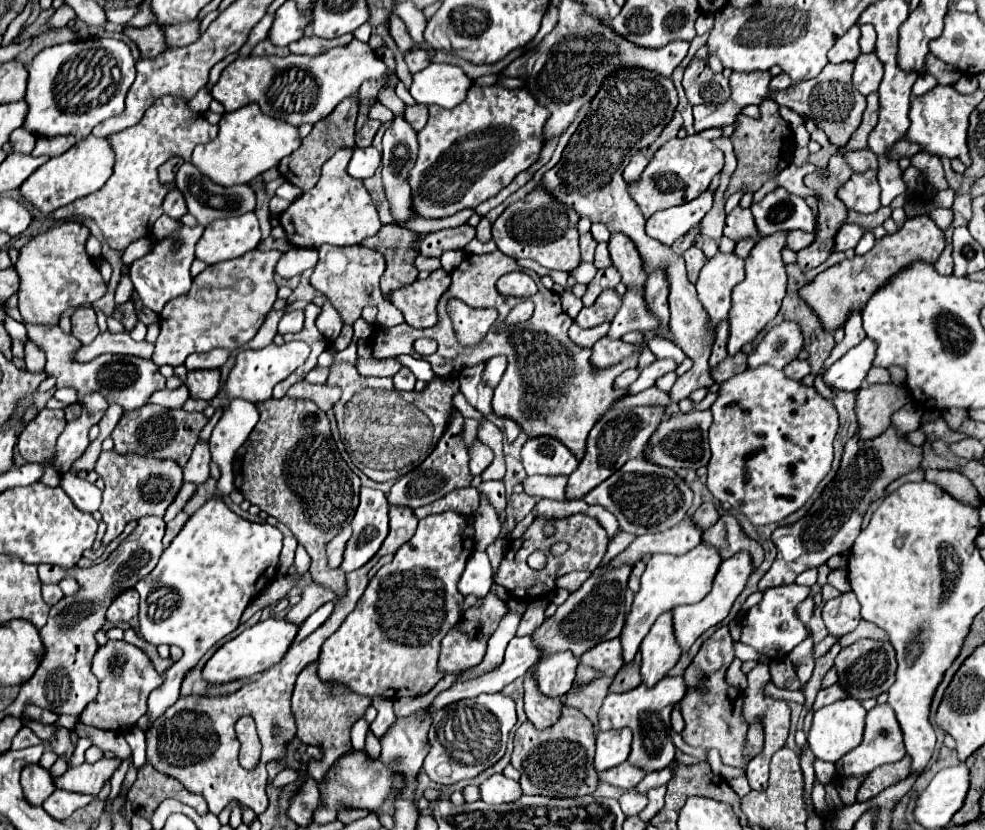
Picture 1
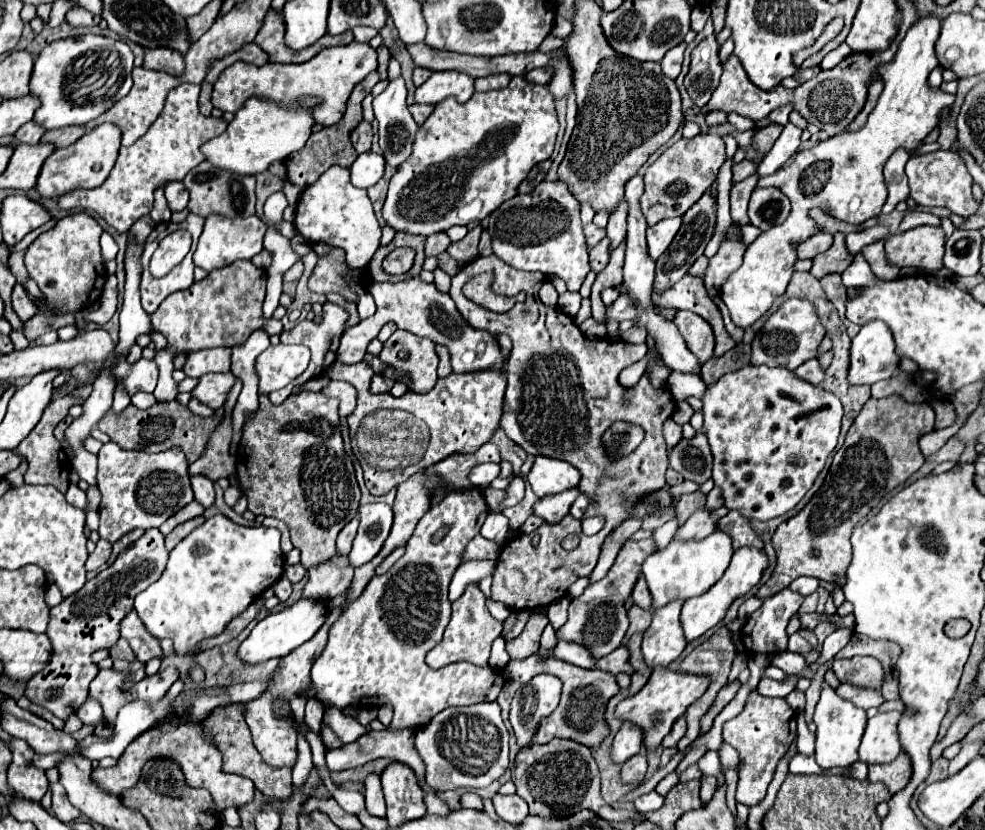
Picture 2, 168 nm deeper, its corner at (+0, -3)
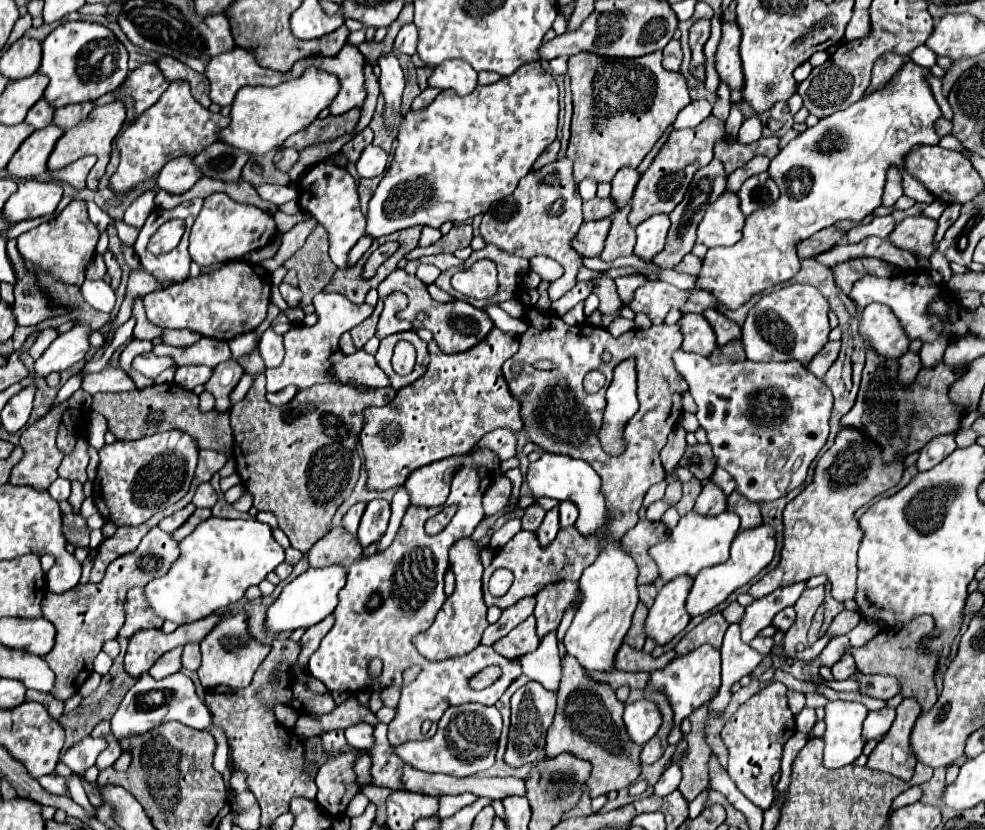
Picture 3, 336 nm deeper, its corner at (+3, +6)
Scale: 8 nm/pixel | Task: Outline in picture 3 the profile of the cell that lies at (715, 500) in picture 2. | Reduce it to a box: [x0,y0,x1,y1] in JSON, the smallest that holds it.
[710,468,736,494]

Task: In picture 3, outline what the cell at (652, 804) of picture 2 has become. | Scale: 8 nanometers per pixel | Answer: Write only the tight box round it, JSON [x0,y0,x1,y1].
[654,764,682,796]

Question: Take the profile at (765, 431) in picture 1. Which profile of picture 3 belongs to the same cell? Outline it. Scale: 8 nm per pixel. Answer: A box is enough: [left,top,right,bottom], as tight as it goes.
[674,352,832,502]

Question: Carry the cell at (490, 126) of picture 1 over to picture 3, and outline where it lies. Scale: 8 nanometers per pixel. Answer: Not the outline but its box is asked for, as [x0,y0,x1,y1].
[366,64,558,238]

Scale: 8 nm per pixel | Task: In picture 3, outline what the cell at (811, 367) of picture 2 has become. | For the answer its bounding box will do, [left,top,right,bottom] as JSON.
[808,340,842,378]

